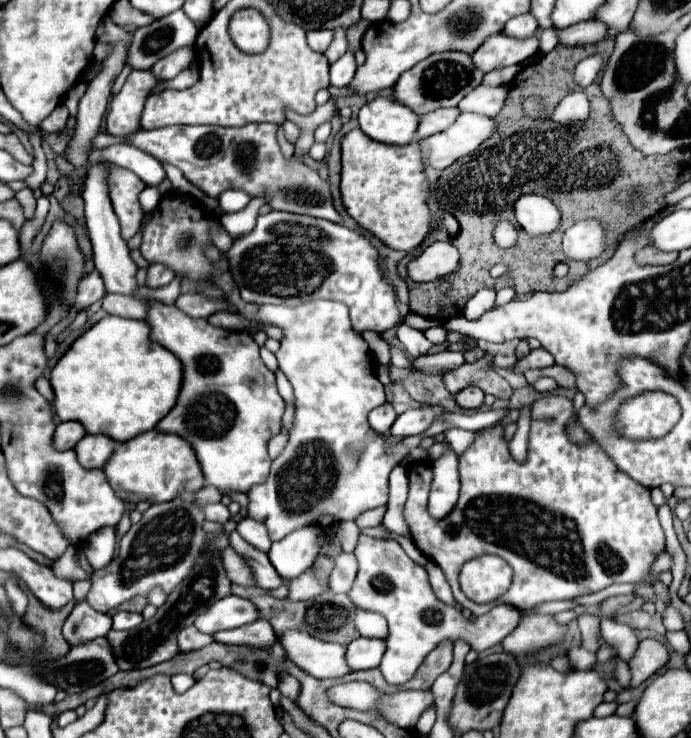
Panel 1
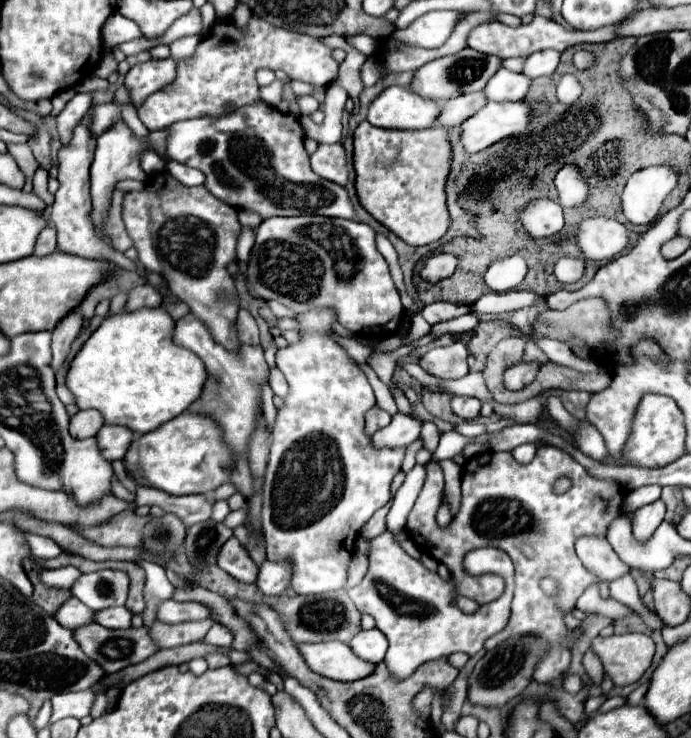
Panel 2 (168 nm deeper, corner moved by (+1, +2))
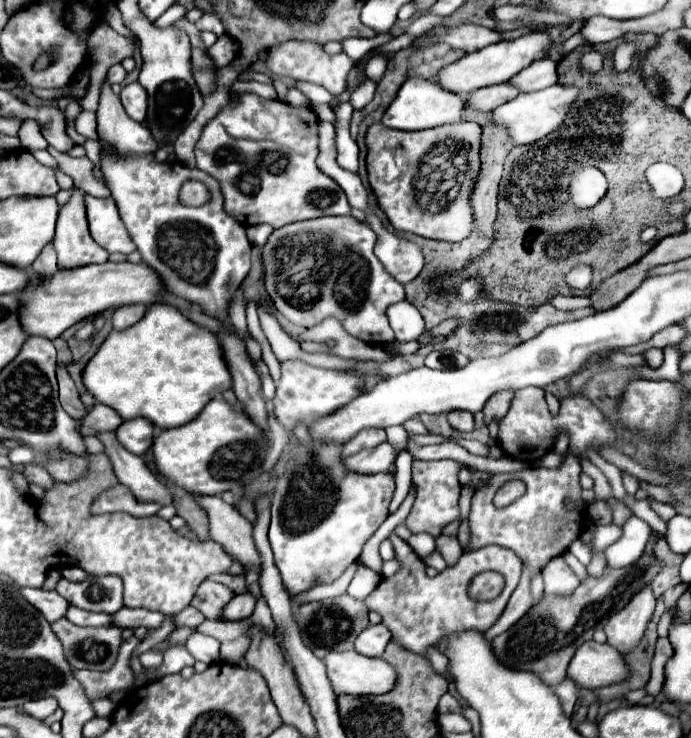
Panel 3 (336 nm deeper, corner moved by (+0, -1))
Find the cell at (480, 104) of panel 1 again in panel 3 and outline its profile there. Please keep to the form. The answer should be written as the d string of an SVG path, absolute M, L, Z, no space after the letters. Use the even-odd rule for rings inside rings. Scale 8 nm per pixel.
M546 57L546 59L530 63L518 75L514 75L508 83L514 85L520 93L532 93L532 91L540 91L544 87L554 85L556 79L558 79L556 63Z

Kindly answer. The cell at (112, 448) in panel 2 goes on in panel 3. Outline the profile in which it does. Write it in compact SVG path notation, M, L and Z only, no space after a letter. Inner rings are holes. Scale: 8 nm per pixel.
M144 419L124 421L116 431L116 439L134 455L144 455L152 445L154 427L148 425Z

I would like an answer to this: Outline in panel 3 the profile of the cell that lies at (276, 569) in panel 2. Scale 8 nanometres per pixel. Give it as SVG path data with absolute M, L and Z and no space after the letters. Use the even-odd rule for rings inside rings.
M246 591L242 595L236 595L224 609L224 619L226 621L240 621L240 619L246 619L254 613L254 607L256 607L256 597Z

